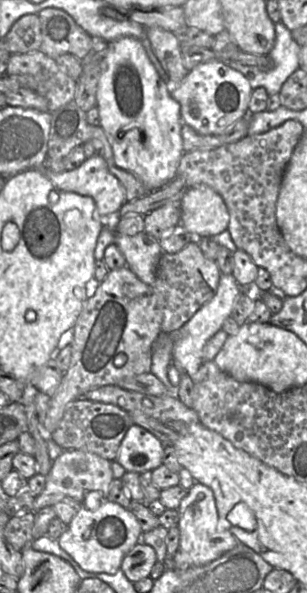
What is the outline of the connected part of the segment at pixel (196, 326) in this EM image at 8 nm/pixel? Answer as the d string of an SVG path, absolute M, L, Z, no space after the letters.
M222 274L215 296L204 304L182 327L173 333L172 364L168 368L168 378L172 385L179 386L181 373L187 373L191 378L203 363L202 352L207 341L219 330L225 319L231 315L237 296L242 293L242 287L232 274Z

